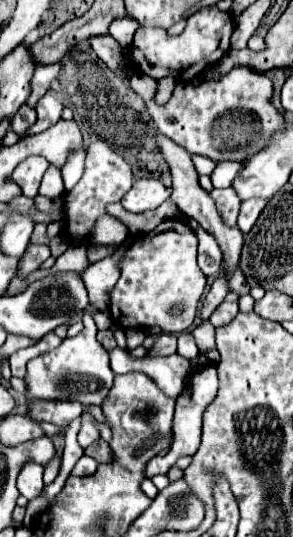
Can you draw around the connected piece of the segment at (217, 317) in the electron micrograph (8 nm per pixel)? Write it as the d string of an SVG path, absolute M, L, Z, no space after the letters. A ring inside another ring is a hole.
M223 301L223 303L213 311L213 315L211 315L209 321L211 321L215 327L223 327L223 325L229 325L229 323L235 319L237 313L239 313L237 301L233 301L233 303Z

